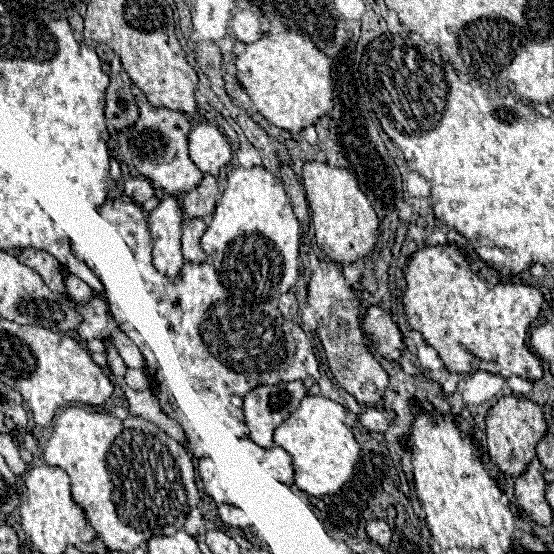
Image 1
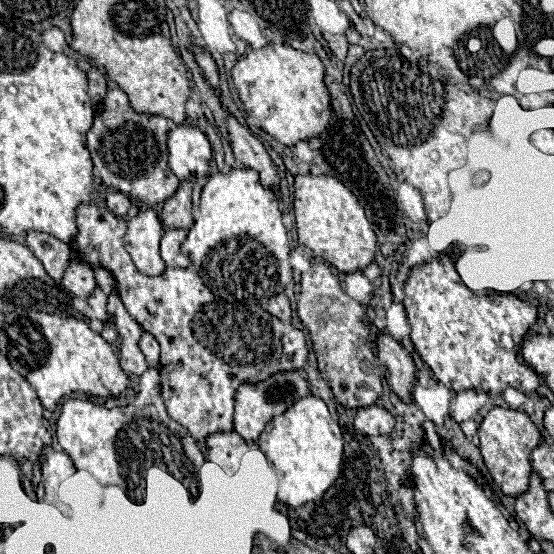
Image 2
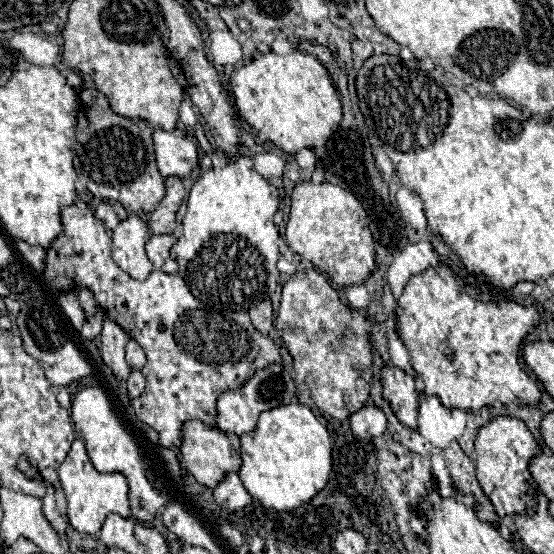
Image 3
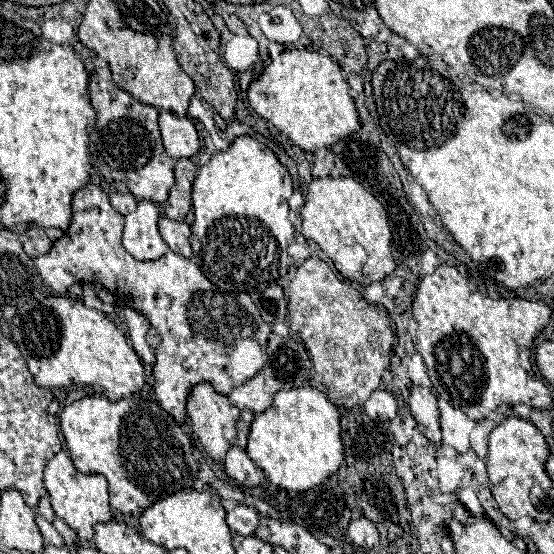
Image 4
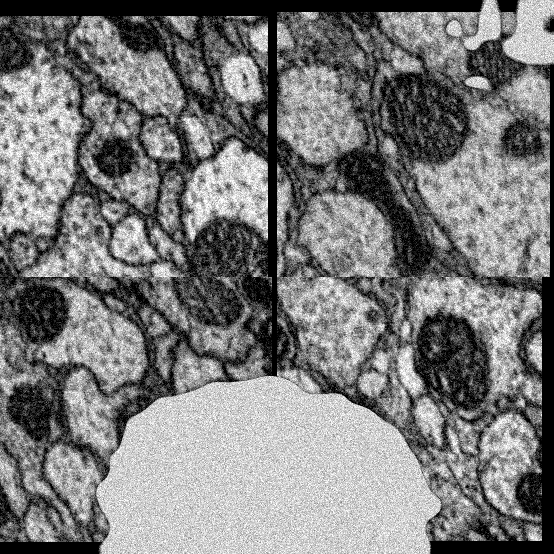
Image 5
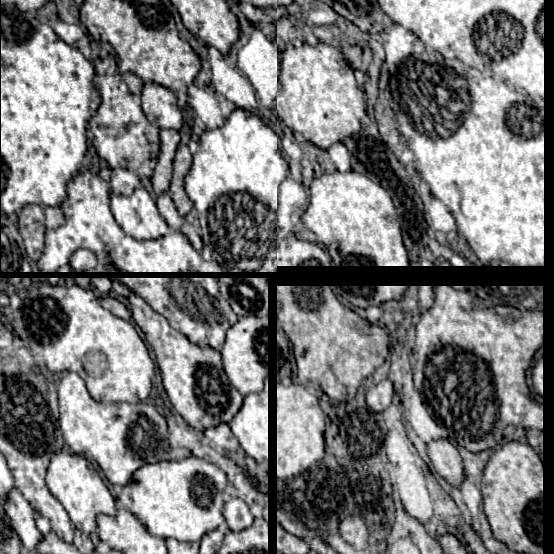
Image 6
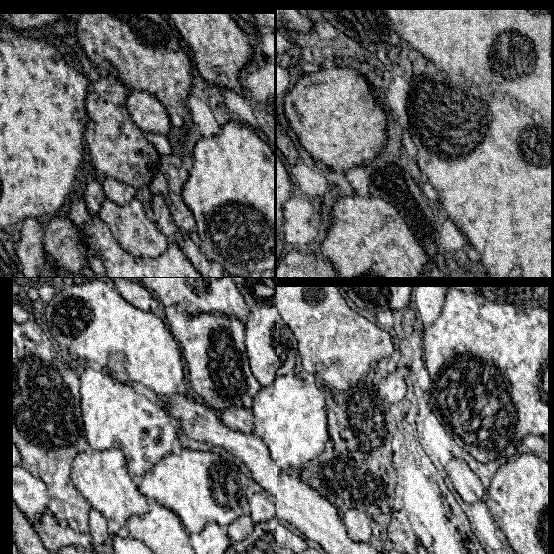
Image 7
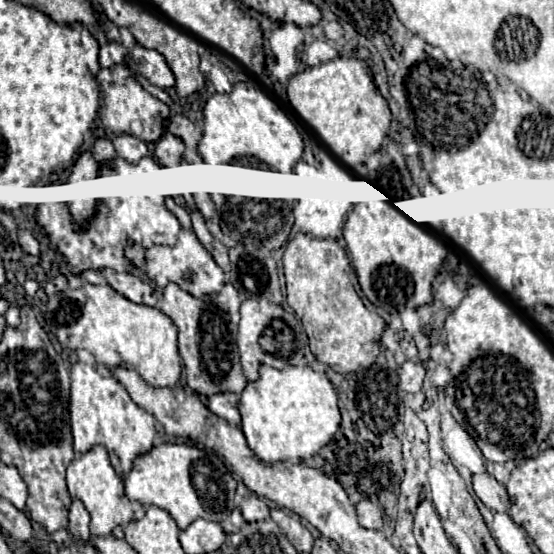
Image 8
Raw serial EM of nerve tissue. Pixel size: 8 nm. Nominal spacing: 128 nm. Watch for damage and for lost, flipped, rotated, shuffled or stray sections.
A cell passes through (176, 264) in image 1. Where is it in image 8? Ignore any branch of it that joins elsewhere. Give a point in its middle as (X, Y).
(126, 213)

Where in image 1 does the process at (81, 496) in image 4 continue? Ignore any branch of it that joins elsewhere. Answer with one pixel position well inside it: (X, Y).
(53, 520)

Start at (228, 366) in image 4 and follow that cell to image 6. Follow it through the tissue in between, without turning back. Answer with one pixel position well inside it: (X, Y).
(188, 298)

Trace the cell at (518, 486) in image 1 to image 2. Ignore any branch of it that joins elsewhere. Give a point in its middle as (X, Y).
(532, 508)

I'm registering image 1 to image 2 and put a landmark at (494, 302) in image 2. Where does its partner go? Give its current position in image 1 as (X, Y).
(510, 290)

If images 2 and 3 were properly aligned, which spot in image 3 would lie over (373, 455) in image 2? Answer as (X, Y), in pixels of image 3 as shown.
(363, 463)

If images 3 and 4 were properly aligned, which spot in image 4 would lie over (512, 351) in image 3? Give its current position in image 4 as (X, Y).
(518, 347)

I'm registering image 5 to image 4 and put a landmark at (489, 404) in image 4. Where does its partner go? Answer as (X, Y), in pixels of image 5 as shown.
(477, 391)

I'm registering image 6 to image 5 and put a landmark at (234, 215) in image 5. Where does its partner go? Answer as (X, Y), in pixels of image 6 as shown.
(244, 195)

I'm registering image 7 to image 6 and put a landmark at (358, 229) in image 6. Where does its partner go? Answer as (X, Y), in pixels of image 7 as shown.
(366, 250)

